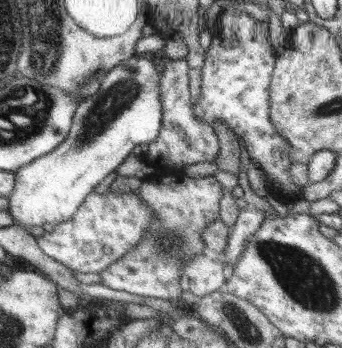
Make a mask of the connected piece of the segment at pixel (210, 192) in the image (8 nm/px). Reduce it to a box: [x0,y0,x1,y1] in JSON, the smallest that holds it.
[98,175,222,305]

